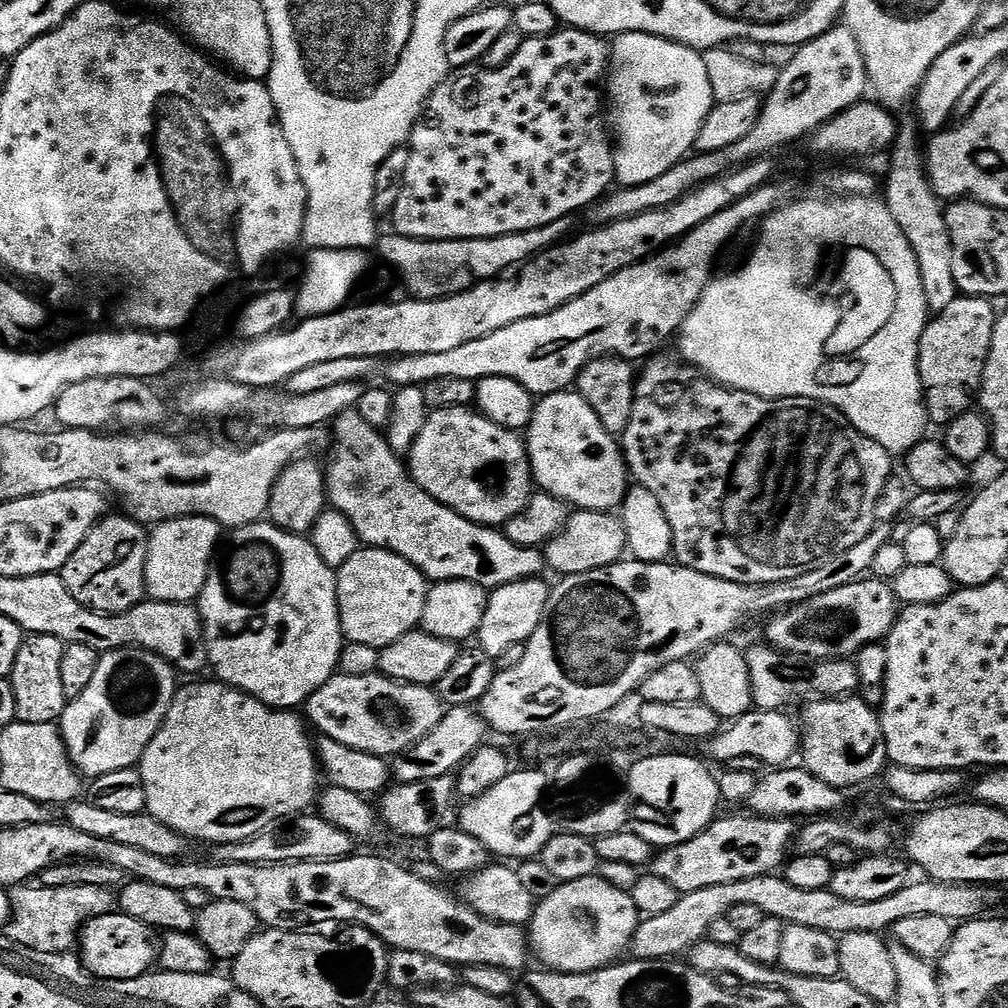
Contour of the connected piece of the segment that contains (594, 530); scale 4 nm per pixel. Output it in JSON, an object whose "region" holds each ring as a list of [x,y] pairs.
{"region":[[[580,510],[564,531],[546,545],[546,560],[560,571],[561,577],[586,574],[590,570],[618,564],[630,548],[630,533],[621,517],[612,512]]]}

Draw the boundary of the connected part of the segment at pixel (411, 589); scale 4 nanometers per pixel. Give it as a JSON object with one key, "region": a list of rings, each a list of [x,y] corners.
{"region":[[[361,547],[338,568],[340,617],[344,635],[353,644],[381,650],[413,631],[428,608],[430,581],[405,556],[387,548]]]}

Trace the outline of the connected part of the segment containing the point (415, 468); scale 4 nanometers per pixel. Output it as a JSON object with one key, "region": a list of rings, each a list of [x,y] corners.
{"region":[[[440,406],[431,411],[406,464],[416,483],[436,500],[475,524],[503,526],[532,500],[534,475],[528,445],[519,431],[503,428],[471,407]]]}

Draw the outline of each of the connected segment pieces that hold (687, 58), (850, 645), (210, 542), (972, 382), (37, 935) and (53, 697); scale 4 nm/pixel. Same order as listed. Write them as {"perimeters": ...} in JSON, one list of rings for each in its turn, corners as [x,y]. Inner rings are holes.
{"perimeters":[[[[624,32],[613,39],[611,49],[612,62],[606,78],[606,100],[616,137],[615,181],[621,187],[636,187],[654,181],[680,160],[687,159],[716,99],[704,57],[695,48],[645,32]]],[[[861,578],[781,611],[769,622],[766,640],[793,658],[846,660],[866,646],[881,643],[896,625],[897,617],[898,601],[891,587],[883,580]]],[[[180,516],[151,529],[146,576],[147,595],[153,600],[190,604],[199,601],[212,572],[222,525],[208,516]],[[212,572],[212,573],[211,573]]],[[[957,295],[946,310],[935,313],[924,327],[920,339],[918,370],[922,399],[933,425],[949,426],[964,412],[973,407],[980,391],[984,366],[992,345],[998,312],[992,309],[993,301],[983,296]]],[[[60,884],[57,888],[28,888],[32,886],[16,886],[11,889],[11,919],[6,925],[6,934],[16,944],[26,946],[30,950],[38,950],[42,954],[65,954],[77,943],[84,925],[99,915],[106,915],[117,907],[118,900],[108,888],[99,888],[96,884]]],[[[29,635],[12,667],[11,682],[16,694],[16,715],[25,724],[56,724],[70,699],[62,680],[65,643],[53,636]]]]}

